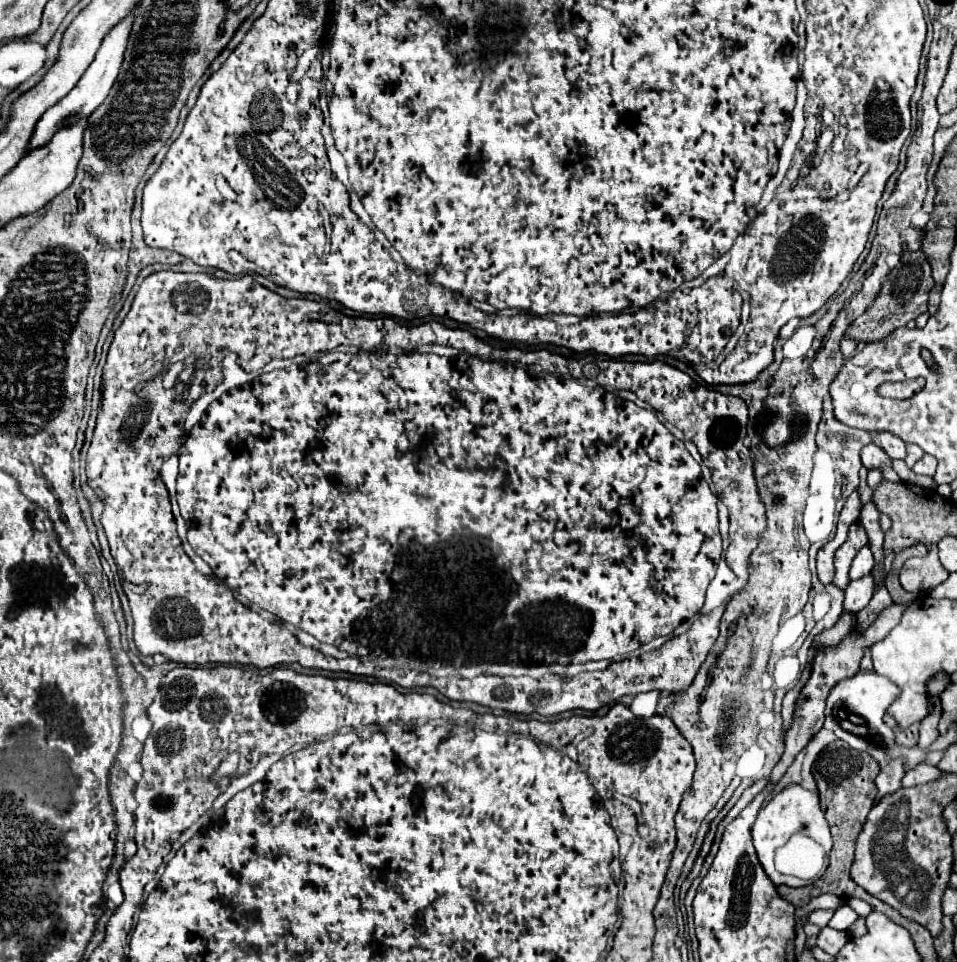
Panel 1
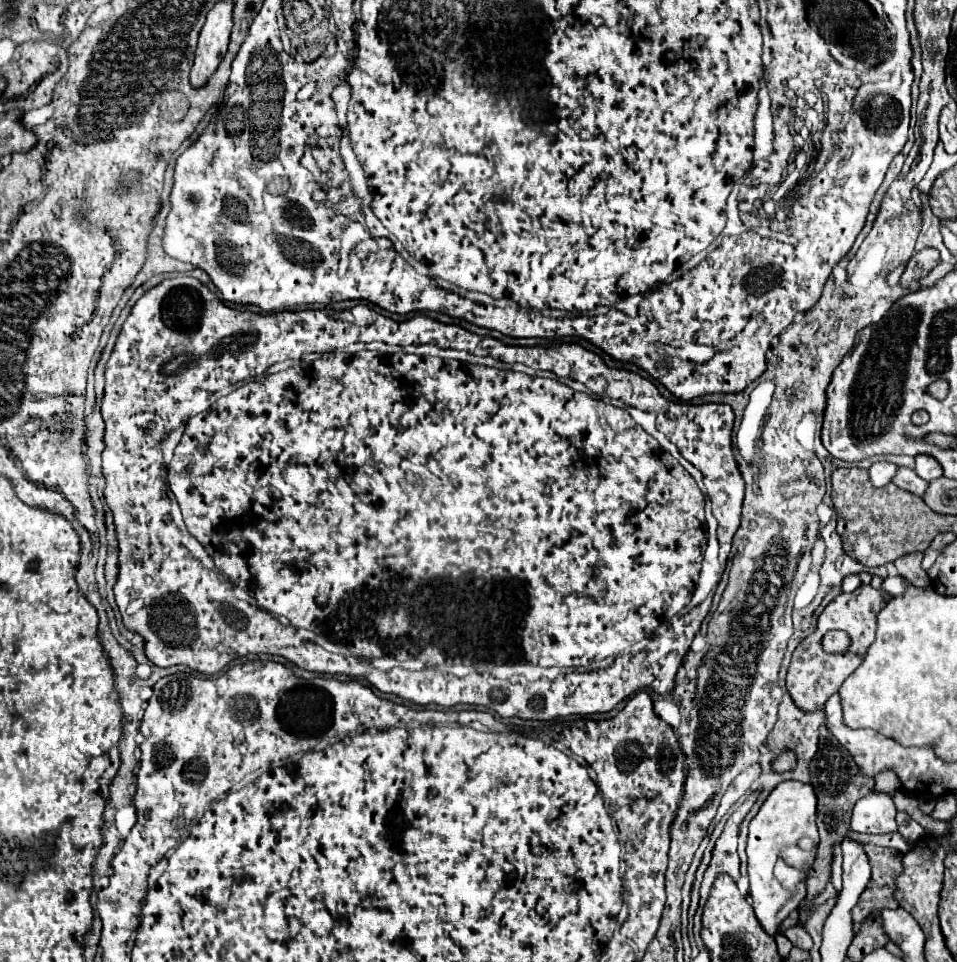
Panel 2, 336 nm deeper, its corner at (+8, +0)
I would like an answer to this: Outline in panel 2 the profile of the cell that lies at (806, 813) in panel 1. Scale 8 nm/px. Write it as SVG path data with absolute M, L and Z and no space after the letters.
M782 781L764 801L758 815L750 821L748 831L748 875L750 875L750 897L754 913L758 915L758 921L762 927L770 933L778 933L778 925L782 919L786 919L794 909L800 907L802 899L806 897L806 885L798 887L798 893L794 897L786 897L786 889L774 881L774 861L780 857L786 857L790 865L806 865L810 857L816 855L818 847L818 829L816 829L816 793L812 785L802 781Z

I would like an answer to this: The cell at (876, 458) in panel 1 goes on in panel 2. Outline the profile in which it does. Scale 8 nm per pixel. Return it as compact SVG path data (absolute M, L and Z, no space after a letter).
M876 461L872 463L872 467L868 469L868 475L870 475L870 483L874 487L884 487L892 481L894 473L896 473L896 465L894 463L888 463L888 461Z

